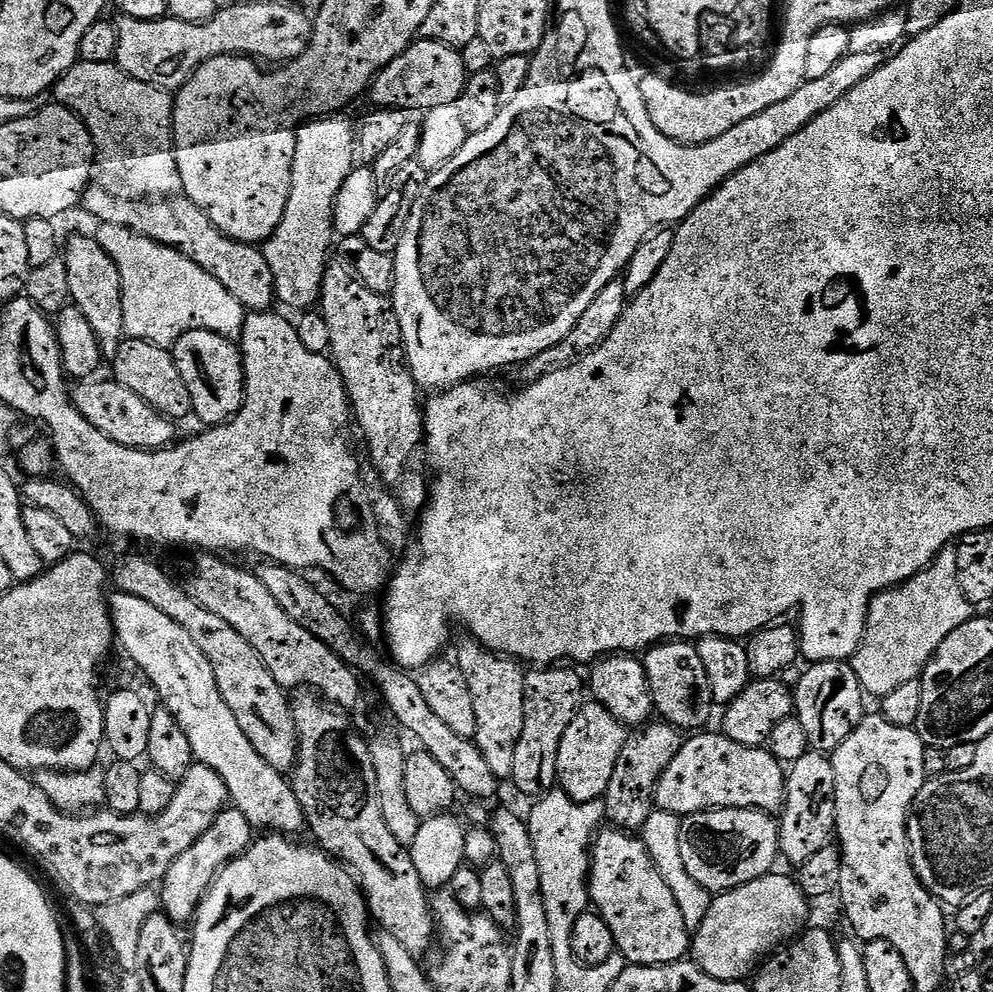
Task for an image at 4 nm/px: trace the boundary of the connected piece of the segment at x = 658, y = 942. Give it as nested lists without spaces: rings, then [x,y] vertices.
[[[607,830],[601,831],[594,841],[594,847],[590,853],[590,900],[594,905],[595,911],[600,913],[600,916],[610,926],[610,930],[616,939],[616,946],[619,955],[624,955],[623,959],[632,966],[659,966],[662,964],[678,964],[685,959],[684,956],[689,955],[690,949],[694,944],[694,936],[688,927],[686,918],[682,914],[682,910],[678,906],[678,898],[674,896],[674,890],[670,890],[670,886],[666,884],[666,878],[662,876],[658,866],[653,862],[652,855],[648,852],[647,846],[639,835],[633,834],[628,830]]]

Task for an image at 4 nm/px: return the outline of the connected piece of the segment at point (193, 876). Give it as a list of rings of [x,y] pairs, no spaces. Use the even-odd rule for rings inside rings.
[[[235,806],[225,807],[224,811],[219,812],[210,830],[206,830],[206,834],[202,834],[198,842],[194,842],[194,846],[186,850],[186,854],[177,858],[170,866],[168,873],[164,875],[158,895],[167,916],[178,926],[184,926],[187,920],[189,923],[207,896],[216,875],[227,864],[243,856],[244,851],[251,846],[253,839],[254,829],[246,818],[246,814],[242,814]]]

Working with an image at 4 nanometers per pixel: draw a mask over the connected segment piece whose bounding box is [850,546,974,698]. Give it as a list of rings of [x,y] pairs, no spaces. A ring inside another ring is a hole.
[[[952,546],[945,548],[914,578],[887,592],[879,592],[868,607],[864,640],[850,661],[865,693],[883,698],[890,690],[898,690],[898,686],[917,679],[940,643],[973,615],[973,605],[968,603],[960,585],[958,554]]]

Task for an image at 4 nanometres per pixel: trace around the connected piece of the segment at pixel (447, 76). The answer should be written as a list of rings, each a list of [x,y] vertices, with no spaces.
[[[420,38],[376,75],[370,85],[370,97],[376,108],[437,108],[456,103],[463,95],[469,77],[457,49],[440,41]]]

